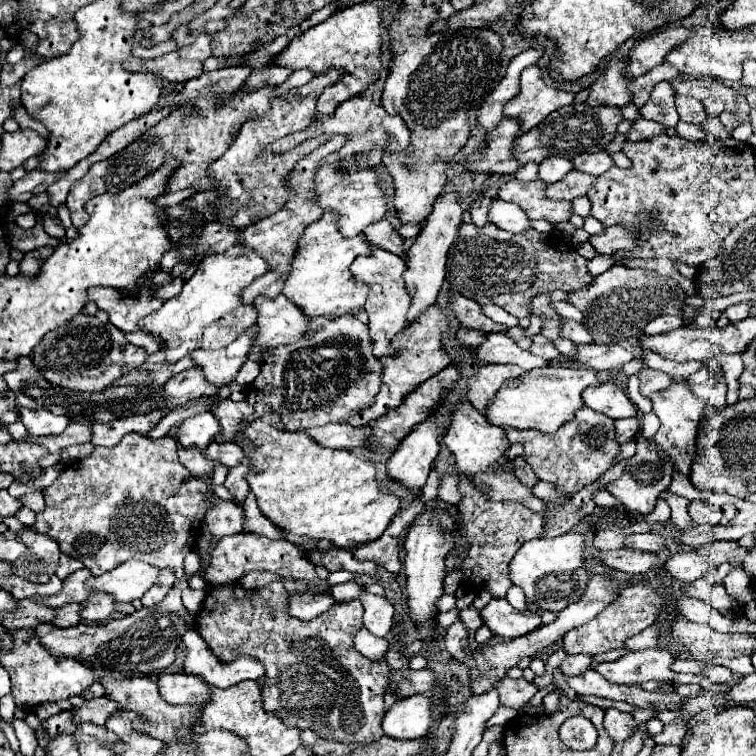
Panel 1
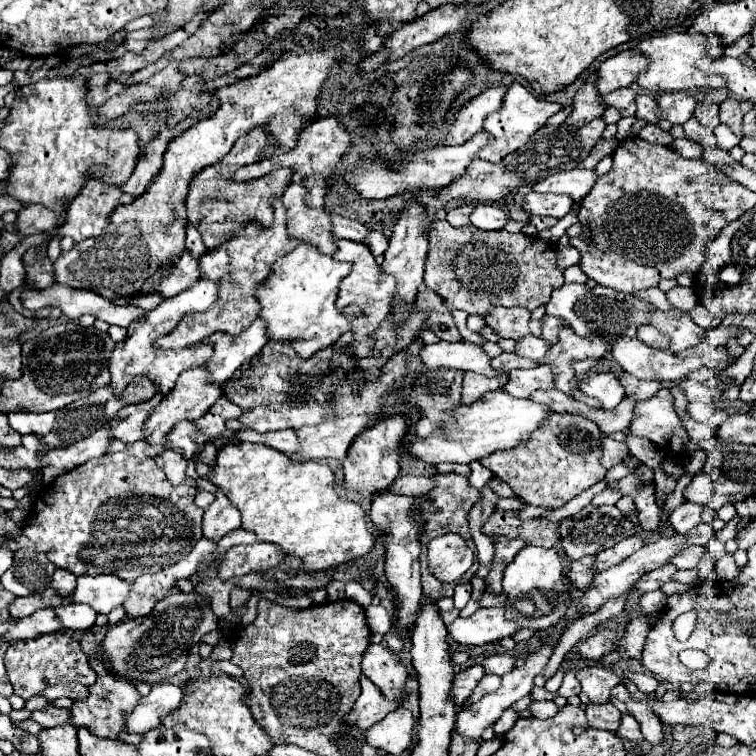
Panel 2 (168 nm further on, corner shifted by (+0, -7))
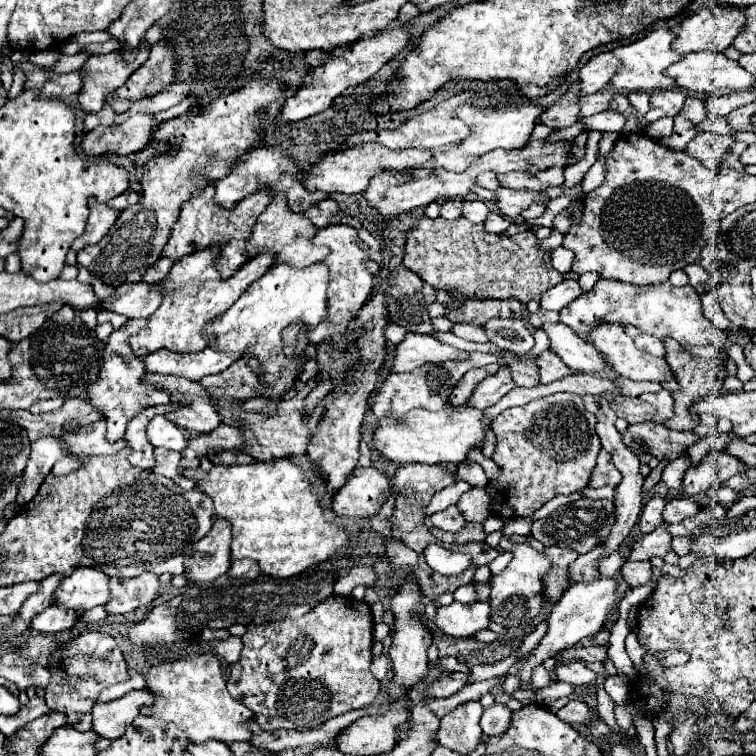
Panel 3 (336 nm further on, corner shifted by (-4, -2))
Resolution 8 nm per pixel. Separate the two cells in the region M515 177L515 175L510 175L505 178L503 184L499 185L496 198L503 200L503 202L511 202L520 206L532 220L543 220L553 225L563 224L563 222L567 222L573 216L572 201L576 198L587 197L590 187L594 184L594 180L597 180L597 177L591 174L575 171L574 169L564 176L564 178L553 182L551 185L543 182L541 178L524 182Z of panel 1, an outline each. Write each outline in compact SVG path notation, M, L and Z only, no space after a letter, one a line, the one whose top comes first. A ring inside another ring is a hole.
M571 170L564 178L551 185L547 185L546 193L548 199L569 200L587 197L590 187L597 177L581 171Z
M510 175L499 185L497 199L520 206L535 221L543 220L556 225L567 222L573 216L572 201L548 199L547 182L541 178L524 182L515 177Z

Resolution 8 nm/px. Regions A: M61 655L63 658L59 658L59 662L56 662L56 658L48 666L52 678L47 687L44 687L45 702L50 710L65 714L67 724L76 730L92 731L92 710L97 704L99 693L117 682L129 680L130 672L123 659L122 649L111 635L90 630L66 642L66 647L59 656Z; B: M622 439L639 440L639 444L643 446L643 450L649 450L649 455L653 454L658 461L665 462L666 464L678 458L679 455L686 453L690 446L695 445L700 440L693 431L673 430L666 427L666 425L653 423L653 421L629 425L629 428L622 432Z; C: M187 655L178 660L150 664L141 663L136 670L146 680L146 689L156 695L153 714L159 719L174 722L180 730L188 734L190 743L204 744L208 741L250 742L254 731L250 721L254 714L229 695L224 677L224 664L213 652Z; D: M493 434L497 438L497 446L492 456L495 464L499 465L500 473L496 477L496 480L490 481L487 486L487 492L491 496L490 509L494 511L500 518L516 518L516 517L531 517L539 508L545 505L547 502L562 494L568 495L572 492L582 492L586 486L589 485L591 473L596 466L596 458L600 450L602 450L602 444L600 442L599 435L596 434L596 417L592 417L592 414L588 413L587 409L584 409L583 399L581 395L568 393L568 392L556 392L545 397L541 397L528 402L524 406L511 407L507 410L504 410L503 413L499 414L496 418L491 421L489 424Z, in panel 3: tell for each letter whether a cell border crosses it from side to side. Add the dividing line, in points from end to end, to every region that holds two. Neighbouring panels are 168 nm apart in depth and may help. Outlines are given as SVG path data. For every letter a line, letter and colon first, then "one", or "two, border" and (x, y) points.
A: one
B: one
C: one
D: one

